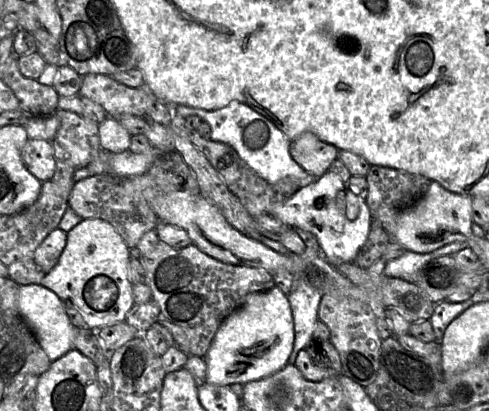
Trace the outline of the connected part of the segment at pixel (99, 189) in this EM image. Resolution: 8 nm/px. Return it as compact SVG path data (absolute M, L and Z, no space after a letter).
M112 173L93 175L74 182L68 207L82 219L97 218L109 222L130 249L136 247L143 234L155 229L159 222L137 185L131 179L117 177Z

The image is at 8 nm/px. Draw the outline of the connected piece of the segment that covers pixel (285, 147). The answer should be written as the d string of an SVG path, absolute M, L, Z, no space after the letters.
M231 101L227 106L218 110L205 110L185 105L171 107L173 113L184 119L195 115L208 123L211 128L211 140L231 146L240 158L270 185L276 184L282 179L290 179L300 189L317 179L293 160L290 155L291 140L269 119L241 102Z

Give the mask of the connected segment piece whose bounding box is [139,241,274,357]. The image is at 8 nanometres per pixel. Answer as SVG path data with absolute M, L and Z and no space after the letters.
M162 241L149 252L139 258L144 271L145 283L152 293L152 300L158 305L159 320L165 319L181 330L184 345L176 345L187 356L204 357L220 324L244 302L251 293L264 292L274 286L274 280L266 270L250 266L232 265L220 262L204 252L196 245L174 248Z

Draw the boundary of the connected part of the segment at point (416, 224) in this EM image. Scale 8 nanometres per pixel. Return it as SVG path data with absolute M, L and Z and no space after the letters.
M431 181L426 193L398 214L393 240L406 251L428 253L471 237L472 222L472 197L450 192L438 182Z

